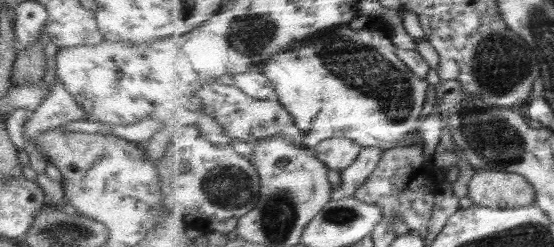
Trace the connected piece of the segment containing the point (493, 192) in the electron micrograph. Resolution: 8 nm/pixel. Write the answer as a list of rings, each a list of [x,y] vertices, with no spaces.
[[[496,170],[478,171],[468,188],[475,205],[522,207],[537,203],[537,188],[522,174]]]

